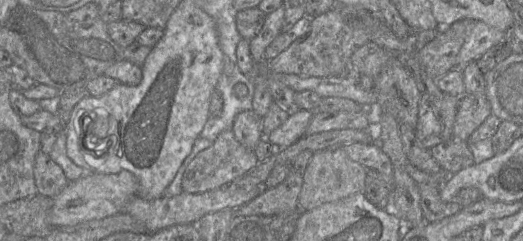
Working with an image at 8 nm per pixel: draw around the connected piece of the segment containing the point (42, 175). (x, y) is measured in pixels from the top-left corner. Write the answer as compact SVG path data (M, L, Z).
M40 150L35 158L34 180L38 193L49 198L57 196L69 182L62 168Z

